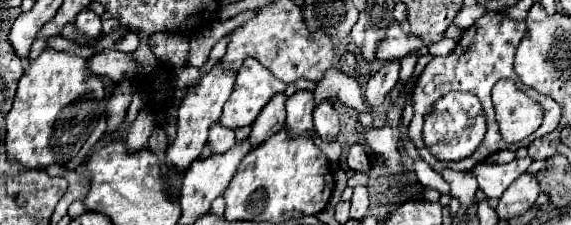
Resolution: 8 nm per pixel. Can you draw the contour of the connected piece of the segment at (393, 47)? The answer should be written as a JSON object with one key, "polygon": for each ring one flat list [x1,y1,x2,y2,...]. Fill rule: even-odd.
{"polygon":[[393,22,387,28,387,34,389,34,389,38,385,38,377,50,377,58,383,62,401,60,401,58,409,56,411,52,419,52,423,46,427,46,427,44,423,44,423,40,419,40,415,36,405,36,405,32,399,28,399,22]]}

